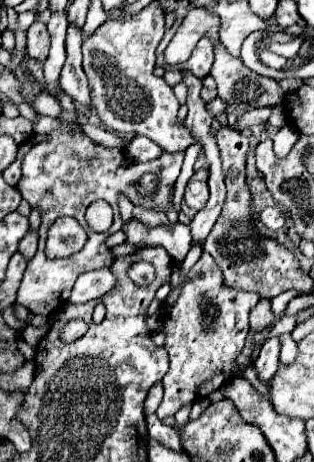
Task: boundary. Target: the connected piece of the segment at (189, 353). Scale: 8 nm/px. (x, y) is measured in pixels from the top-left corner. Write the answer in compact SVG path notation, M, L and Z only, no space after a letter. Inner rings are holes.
M202 251L200 259L188 273L182 271L182 263L174 263L170 287L172 291L178 289L180 295L162 323L166 333L164 349L170 357L170 369L162 379L164 399L156 411L158 419L174 415L178 409L194 403L200 397L208 397L234 377L250 381L258 393L270 397L270 381L258 381L254 365L240 369L236 363L248 333L248 313L260 301L260 295L252 291L230 289L230 285L224 283L218 263L210 259L206 251Z

